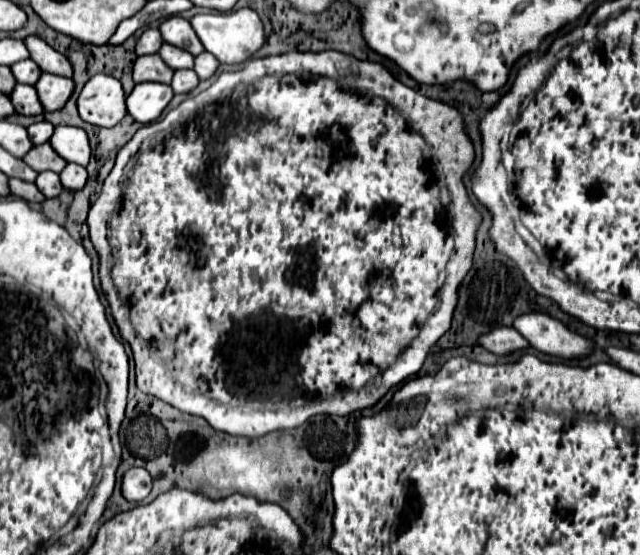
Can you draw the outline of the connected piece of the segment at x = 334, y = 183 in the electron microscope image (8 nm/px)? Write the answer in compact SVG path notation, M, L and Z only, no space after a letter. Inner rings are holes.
M293 51L293 53L265 57L265 59L251 59L245 63L241 71L221 73L219 79L207 91L191 99L185 99L177 109L169 111L161 121L141 127L133 135L133 139L119 151L115 167L105 179L103 191L89 211L87 225L89 225L91 243L99 253L101 289L109 301L110 308L113 309L113 317L121 337L131 345L131 351L135 357L137 387L143 393L153 395L173 405L179 411L207 419L209 425L217 431L225 431L229 435L239 435L239 437L263 437L277 429L299 427L313 415L321 415L321 413L349 415L353 411L373 407L389 391L389 387L395 387L403 379L415 375L421 369L429 349L439 341L443 333L449 331L451 317L457 305L457 289L473 265L475 233L483 219L481 213L473 207L471 199L467 199L469 195L463 183L465 173L473 165L475 147L465 131L465 121L455 107L403 87L379 63L359 61L359 77L363 77L365 93L355 91L351 87L355 85L355 57L339 51L321 51L321 53ZM299 73L301 75L313 73L323 77L315 77L311 85L305 85L305 81L299 79ZM229 109L231 113L239 113L237 133L225 133L223 123L225 123L225 111L229 113ZM223 137L225 137L227 155L225 155L225 161L221 163L221 159L213 161L213 141L217 143L217 155L219 155L221 153L219 145L223 147ZM431 151L439 159L437 169L439 169L439 179L443 183L431 171L431 163L429 163ZM189 221L193 221L191 231L187 229ZM175 225L183 225L183 232L176 232ZM115 253L121 253L121 261L115 260ZM351 335L359 335L361 339L365 337L365 343L359 343L359 341L355 343ZM231 405L245 407L245 409L255 409L257 405L275 405L275 409L235 411L235 407Z

